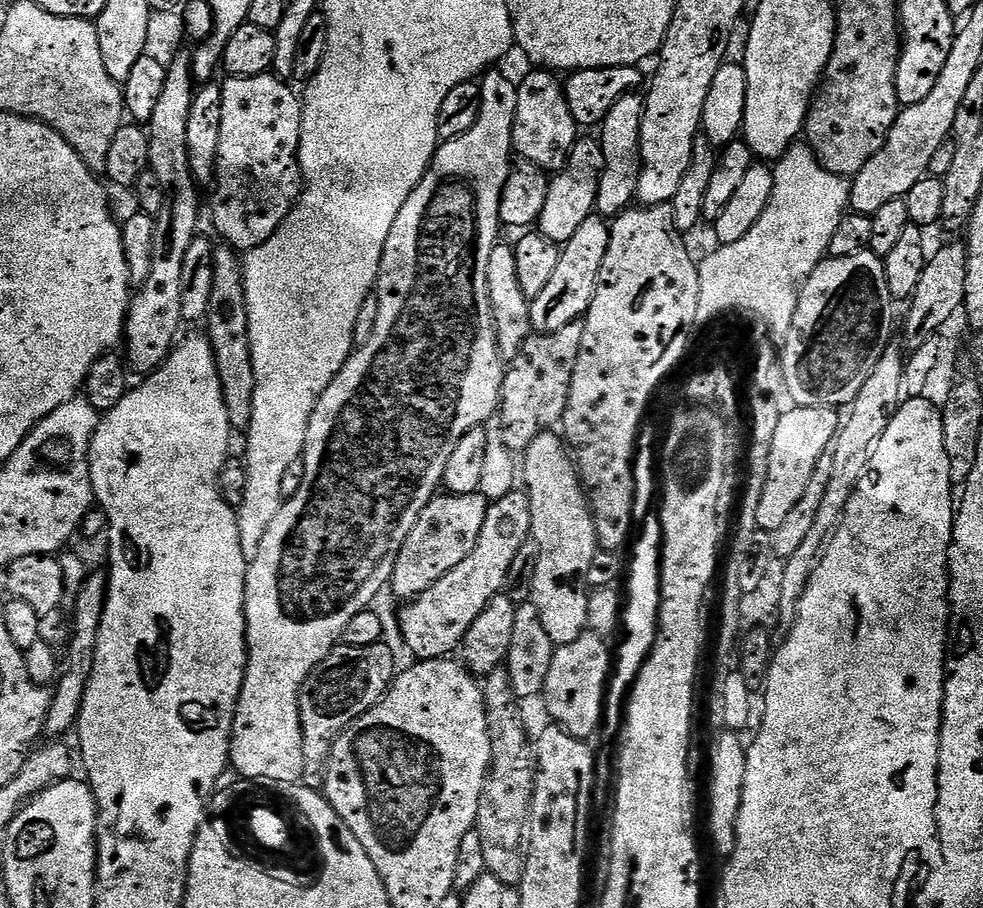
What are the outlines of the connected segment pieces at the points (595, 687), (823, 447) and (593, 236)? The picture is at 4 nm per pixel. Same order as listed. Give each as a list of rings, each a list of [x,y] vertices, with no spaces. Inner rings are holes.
[[[585,634],[574,642],[559,645],[550,662],[550,674],[546,674],[542,701],[556,719],[553,721],[580,740],[592,738],[604,712],[604,687],[608,684],[608,667],[612,664],[612,656],[604,644],[607,644],[605,637]]]
[[[789,407],[781,411],[778,430],[770,449],[770,468],[767,471],[765,490],[758,505],[758,526],[767,532],[778,530],[783,520],[798,506],[798,498],[806,494],[806,486],[810,486],[810,478],[818,466],[818,458],[829,451],[840,431],[842,416],[835,408],[798,408]]]
[[[594,214],[582,222],[582,227],[563,244],[558,258],[558,267],[550,277],[550,282],[530,303],[532,331],[539,334],[562,330],[562,326],[570,326],[570,322],[588,315],[588,307],[596,293],[598,274],[602,270],[602,262],[606,262],[606,250],[610,246],[612,233],[609,221],[605,217]]]

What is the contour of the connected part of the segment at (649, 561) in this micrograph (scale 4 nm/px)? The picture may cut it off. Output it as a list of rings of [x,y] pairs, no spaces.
[[[652,514],[652,517],[644,524],[644,533],[641,534],[640,541],[636,544],[636,553],[632,556],[632,564],[630,560],[630,571],[626,576],[626,584],[628,580],[628,596],[626,592],[626,607],[622,612],[622,628],[623,631],[628,631],[628,637],[625,638],[624,649],[620,652],[620,656],[624,660],[632,660],[635,656],[640,656],[639,658],[647,657],[652,644],[656,641],[660,618],[660,562],[662,559],[663,539],[664,531],[660,525],[659,515]]]

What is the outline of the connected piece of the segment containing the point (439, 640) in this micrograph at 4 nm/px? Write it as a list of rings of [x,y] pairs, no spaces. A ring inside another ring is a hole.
[[[523,491],[511,492],[506,494],[506,498],[498,498],[489,503],[484,529],[474,550],[470,550],[470,554],[466,554],[466,558],[462,562],[458,562],[458,566],[454,566],[454,570],[450,570],[442,578],[438,578],[438,582],[434,582],[434,586],[430,586],[430,590],[426,590],[415,600],[407,601],[399,609],[398,617],[404,640],[411,650],[414,650],[417,661],[451,657],[455,653],[452,651],[455,648],[457,651],[463,645],[470,626],[474,626],[474,618],[478,618],[482,614],[482,610],[486,610],[486,606],[495,596],[499,596],[505,591],[510,574],[510,562],[514,562],[522,542],[530,539],[531,534],[532,503]]]

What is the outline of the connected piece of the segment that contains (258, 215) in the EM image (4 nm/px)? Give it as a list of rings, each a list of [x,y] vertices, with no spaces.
[[[275,74],[228,76],[225,81],[212,220],[225,245],[247,250],[262,246],[274,235],[300,199],[300,123],[304,110],[298,92],[288,85],[291,83]]]

